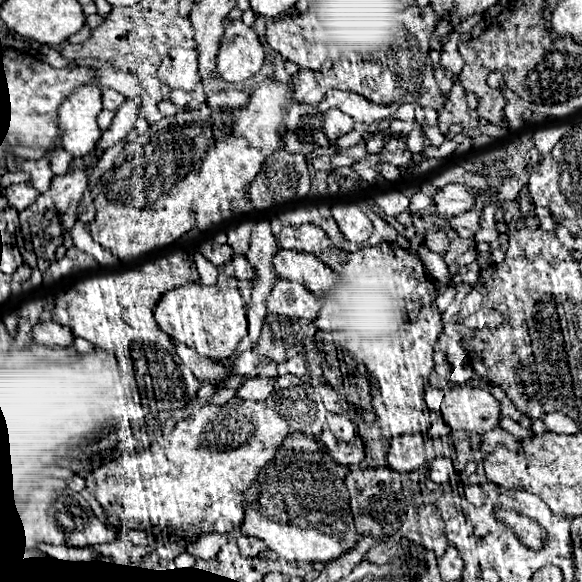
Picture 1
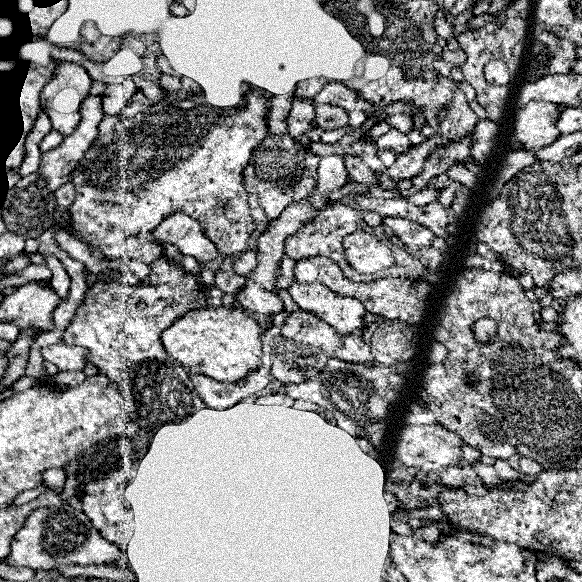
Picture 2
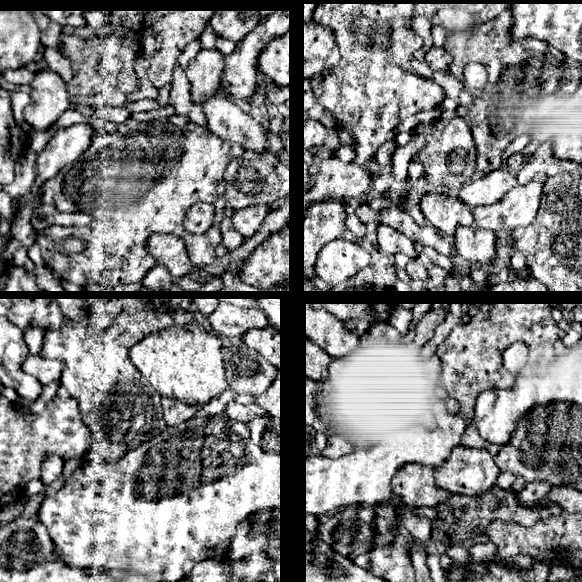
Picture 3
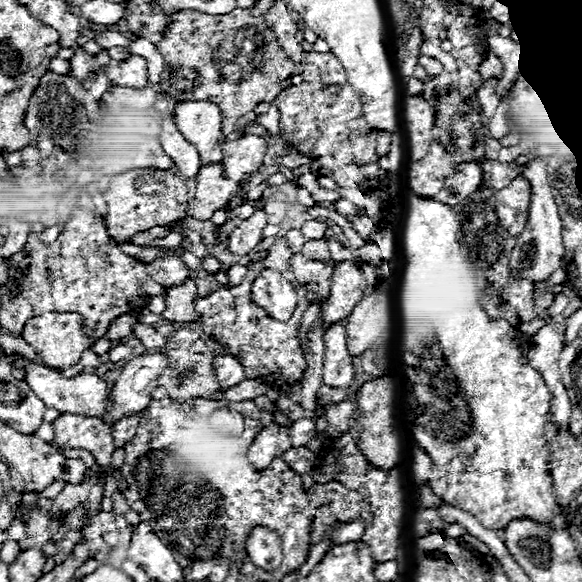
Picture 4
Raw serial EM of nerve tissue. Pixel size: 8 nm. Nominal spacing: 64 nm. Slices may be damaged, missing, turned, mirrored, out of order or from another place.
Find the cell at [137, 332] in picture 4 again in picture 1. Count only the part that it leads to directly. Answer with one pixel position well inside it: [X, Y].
[336, 123]

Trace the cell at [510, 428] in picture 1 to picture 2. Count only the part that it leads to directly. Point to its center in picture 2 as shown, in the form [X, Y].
[487, 473]

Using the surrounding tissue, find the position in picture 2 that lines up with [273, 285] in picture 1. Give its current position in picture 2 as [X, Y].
[285, 308]

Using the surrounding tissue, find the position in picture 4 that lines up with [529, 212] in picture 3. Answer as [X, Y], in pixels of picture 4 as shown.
[203, 108]

